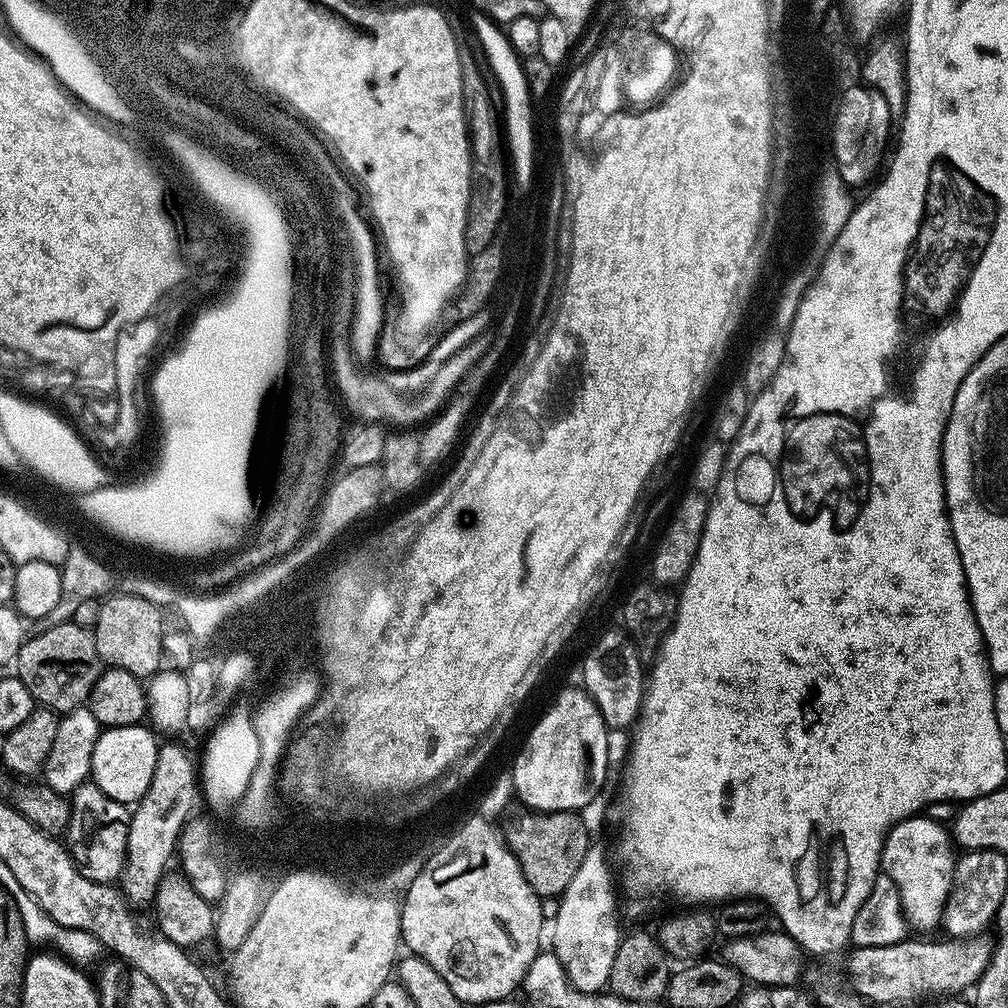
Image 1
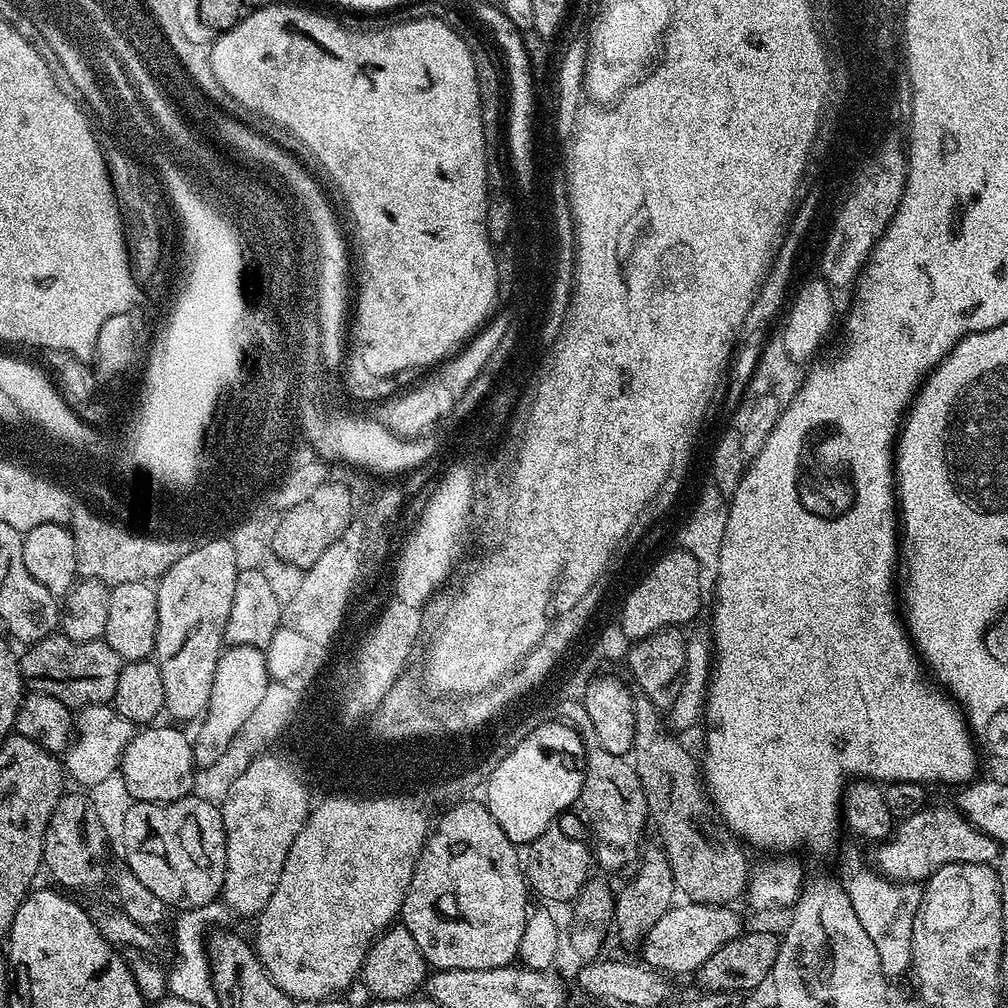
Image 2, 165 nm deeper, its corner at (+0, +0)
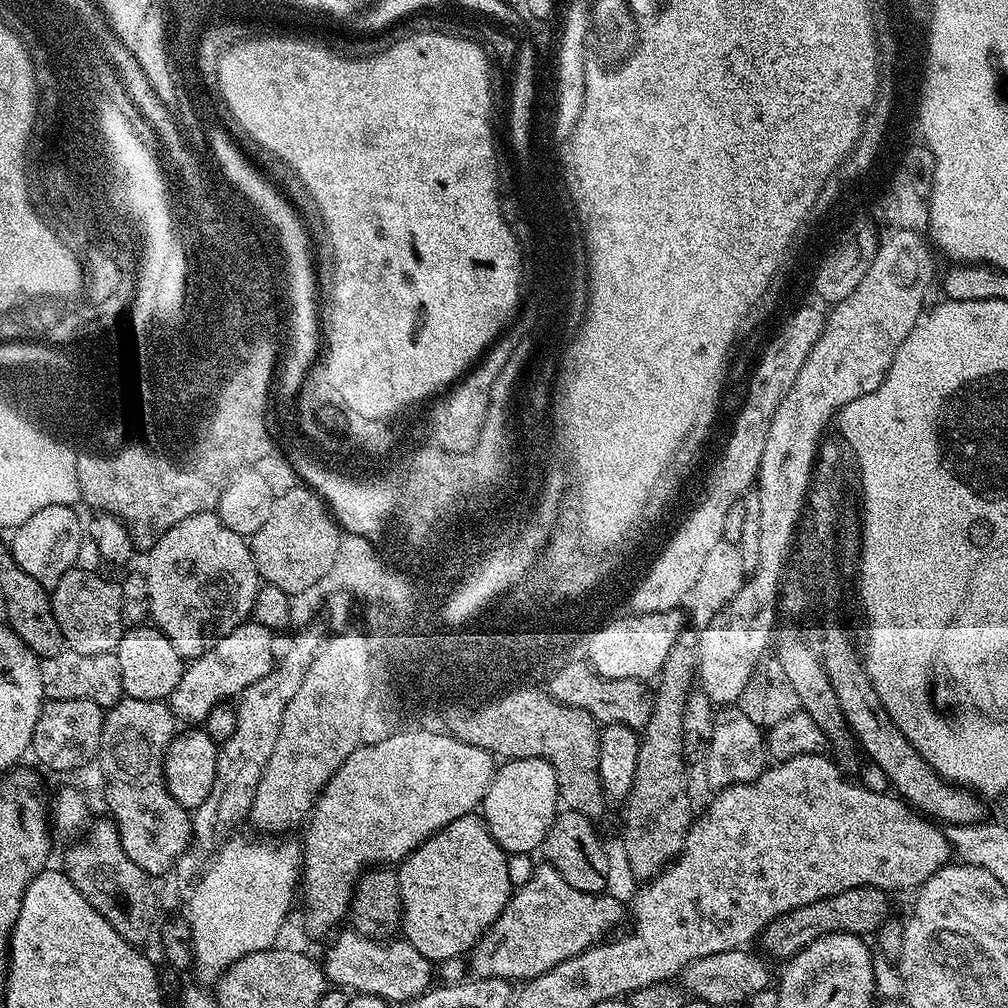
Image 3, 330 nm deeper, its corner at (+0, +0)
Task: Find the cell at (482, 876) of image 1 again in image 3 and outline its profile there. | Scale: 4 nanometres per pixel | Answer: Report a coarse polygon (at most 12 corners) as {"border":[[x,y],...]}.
{"border":[[476,814],[398,868],[403,939],[471,953],[514,891]]}

